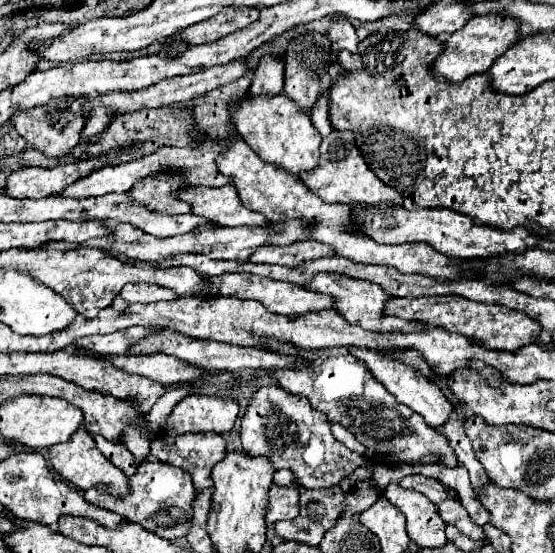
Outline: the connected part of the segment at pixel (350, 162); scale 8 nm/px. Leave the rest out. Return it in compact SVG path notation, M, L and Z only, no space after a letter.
M334 129L328 137L324 137L322 145L320 145L320 165L316 167L316 171L306 173L302 177L302 181L312 193L316 193L318 197L322 197L328 203L346 203L346 205L350 205L350 203L378 205L382 201L402 203L402 195L396 189L384 185L372 173L372 169L366 165L352 131L336 131Z

